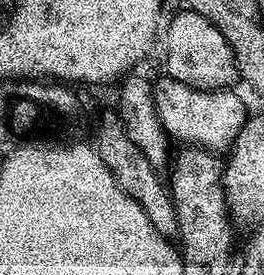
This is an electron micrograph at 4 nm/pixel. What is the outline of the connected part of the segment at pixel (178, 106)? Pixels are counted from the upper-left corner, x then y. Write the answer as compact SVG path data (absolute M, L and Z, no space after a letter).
M172 77L154 79L154 104L162 127L171 140L180 139L184 145L193 145L215 153L225 152L234 144L248 118L246 103L234 92L234 89L221 91L201 91L184 85Z

